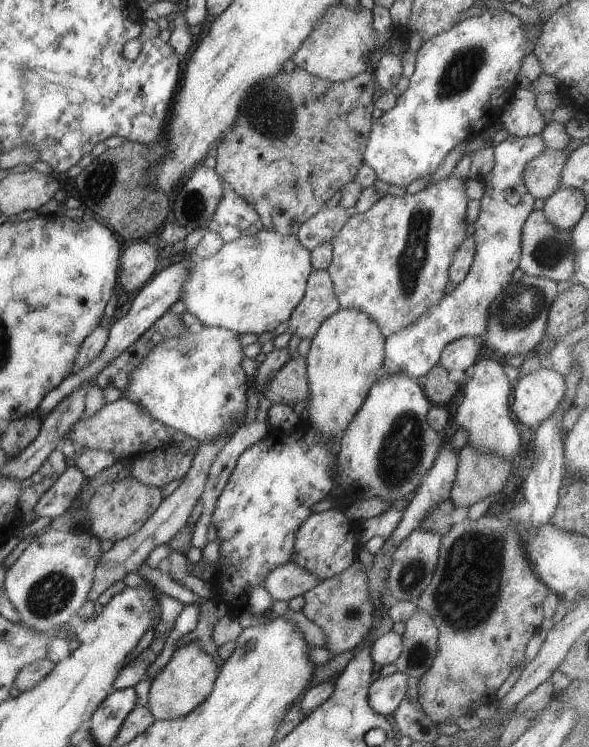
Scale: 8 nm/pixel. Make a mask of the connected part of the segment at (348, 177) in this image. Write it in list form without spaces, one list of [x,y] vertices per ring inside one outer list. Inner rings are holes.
[[[297,67],[293,72],[281,71],[256,86],[242,112],[236,114],[236,124],[214,146],[218,153],[215,172],[222,183],[232,188],[260,216],[263,229],[283,236],[296,235],[300,226],[327,207],[326,202],[344,186],[354,181],[365,164],[364,152],[374,112],[373,71],[366,71],[348,81],[332,83],[308,74]]]

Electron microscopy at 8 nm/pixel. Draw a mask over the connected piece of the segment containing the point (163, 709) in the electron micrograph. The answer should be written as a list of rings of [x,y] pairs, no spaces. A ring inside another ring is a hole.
[[[198,641],[177,648],[171,660],[162,668],[150,686],[148,710],[158,720],[176,720],[192,714],[196,706],[200,706],[212,694],[216,678],[219,676],[219,664]]]

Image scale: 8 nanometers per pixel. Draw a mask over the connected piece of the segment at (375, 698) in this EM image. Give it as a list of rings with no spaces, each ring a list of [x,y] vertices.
[[[399,671],[386,678],[380,677],[369,687],[370,707],[388,718],[408,696],[408,681],[409,677]]]

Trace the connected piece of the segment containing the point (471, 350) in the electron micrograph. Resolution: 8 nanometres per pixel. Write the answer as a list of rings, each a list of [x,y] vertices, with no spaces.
[[[461,337],[442,350],[439,364],[446,371],[466,371],[480,358],[482,342],[476,337]]]

